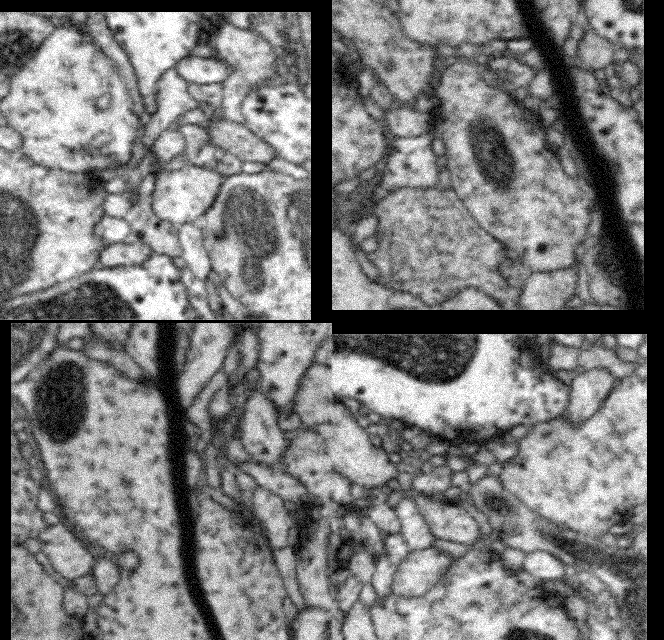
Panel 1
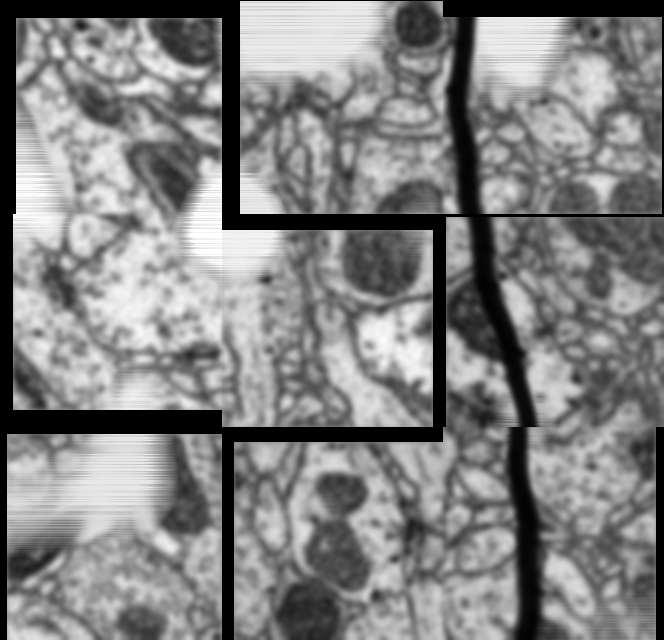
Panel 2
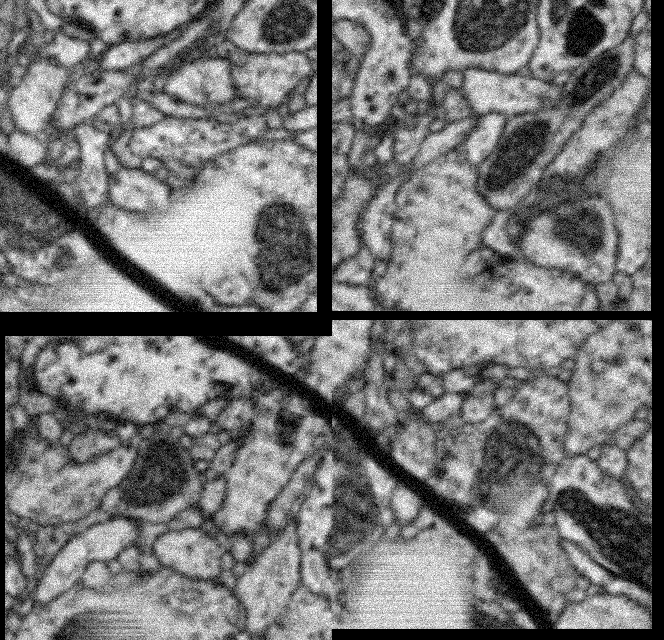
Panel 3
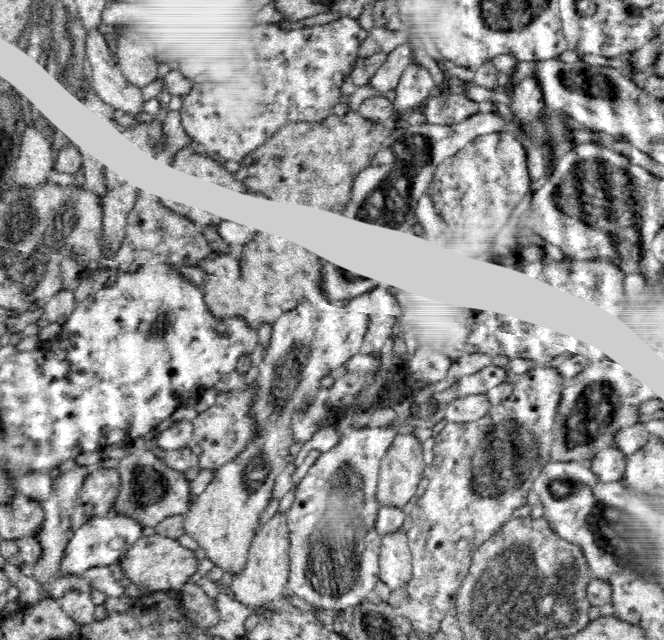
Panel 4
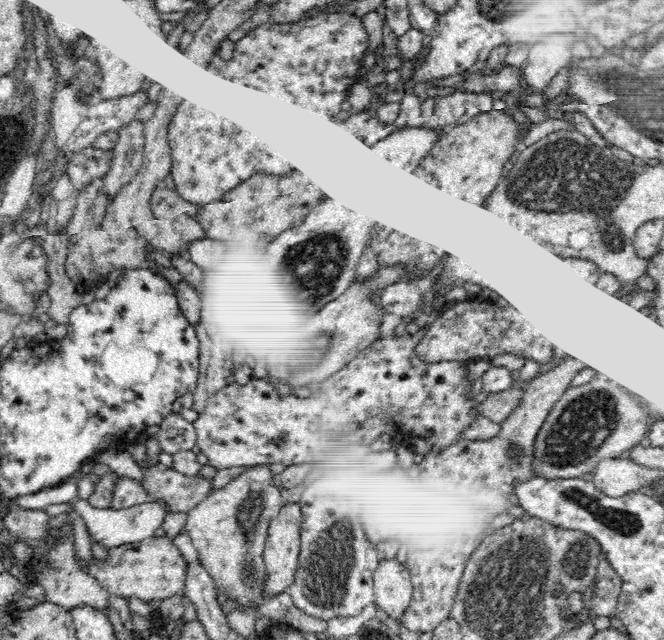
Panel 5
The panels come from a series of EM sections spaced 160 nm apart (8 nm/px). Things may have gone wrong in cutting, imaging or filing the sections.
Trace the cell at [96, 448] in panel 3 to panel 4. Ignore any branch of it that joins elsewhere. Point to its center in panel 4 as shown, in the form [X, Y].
[57, 507]

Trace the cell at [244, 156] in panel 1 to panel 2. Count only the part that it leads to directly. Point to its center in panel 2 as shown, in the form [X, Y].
[550, 121]

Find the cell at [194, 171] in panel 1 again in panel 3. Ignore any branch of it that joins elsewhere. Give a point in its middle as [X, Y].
[131, 189]

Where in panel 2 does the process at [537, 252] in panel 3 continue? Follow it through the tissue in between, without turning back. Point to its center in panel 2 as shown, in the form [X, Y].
[88, 232]

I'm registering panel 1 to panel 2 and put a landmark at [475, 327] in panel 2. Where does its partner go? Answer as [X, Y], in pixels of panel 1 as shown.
[413, 343]

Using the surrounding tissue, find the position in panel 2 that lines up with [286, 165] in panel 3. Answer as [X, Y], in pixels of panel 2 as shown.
[406, 155]

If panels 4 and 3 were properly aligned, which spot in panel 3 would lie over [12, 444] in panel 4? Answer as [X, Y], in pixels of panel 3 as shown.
[42, 423]

